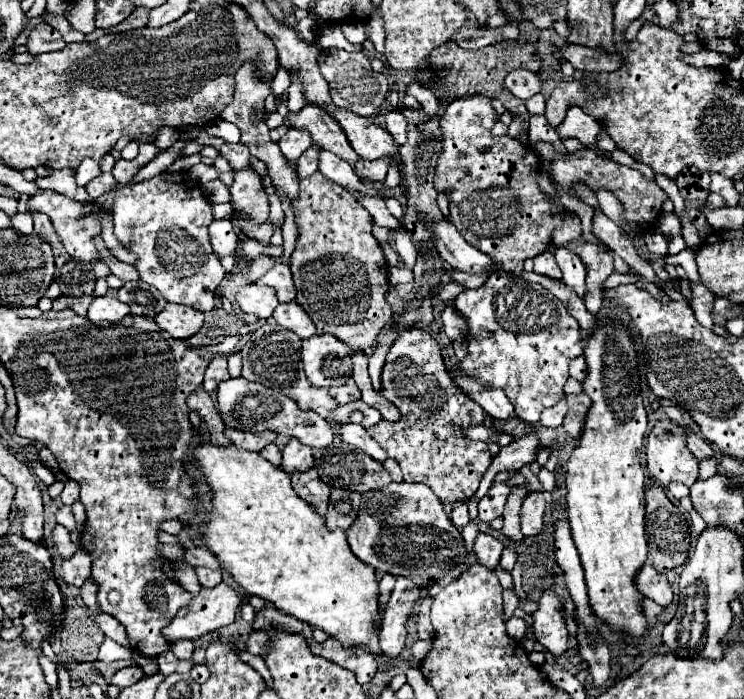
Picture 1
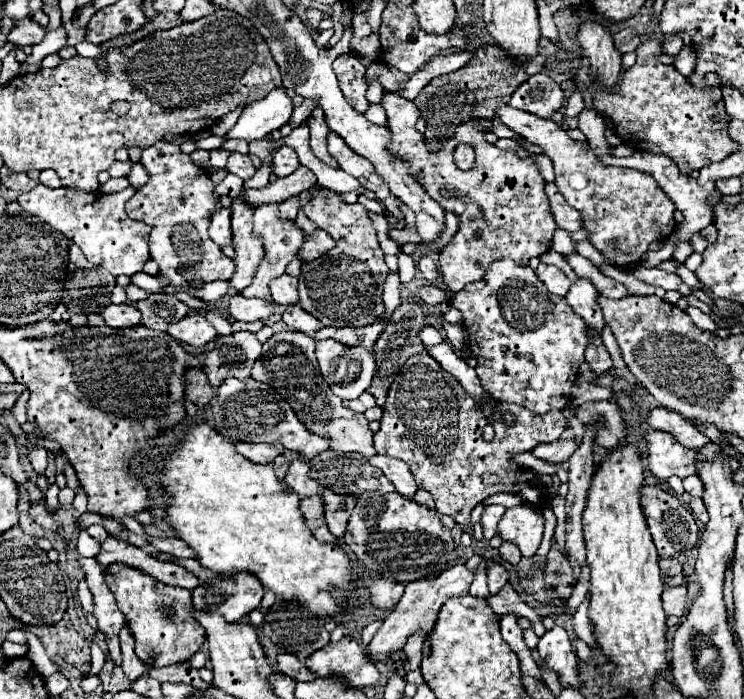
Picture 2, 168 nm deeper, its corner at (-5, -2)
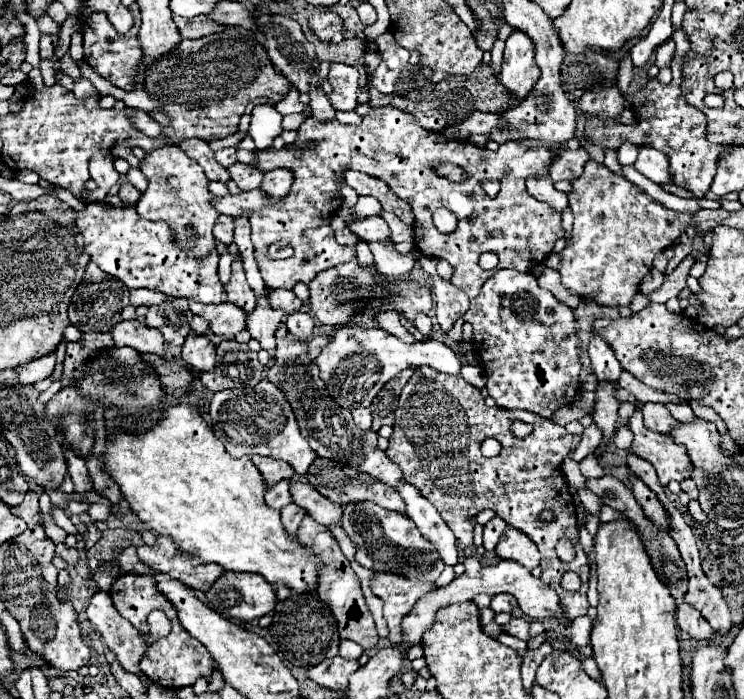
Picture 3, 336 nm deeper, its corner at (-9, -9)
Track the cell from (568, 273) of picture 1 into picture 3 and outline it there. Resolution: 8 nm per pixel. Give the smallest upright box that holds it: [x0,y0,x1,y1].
[590,336,620,382]

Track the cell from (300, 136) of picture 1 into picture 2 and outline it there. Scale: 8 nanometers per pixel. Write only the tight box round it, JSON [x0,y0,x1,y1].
[274,147,300,177]

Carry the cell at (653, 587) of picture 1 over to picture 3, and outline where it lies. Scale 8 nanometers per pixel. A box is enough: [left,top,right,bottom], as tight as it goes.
[678,604,714,640]

